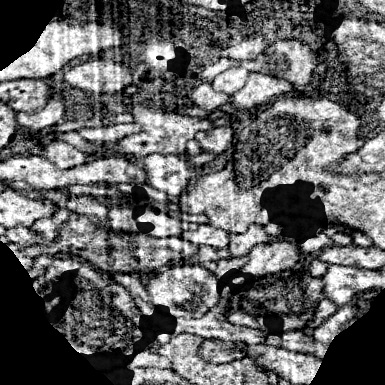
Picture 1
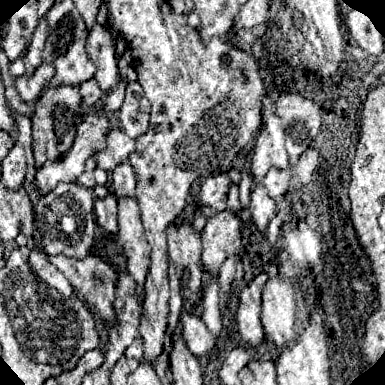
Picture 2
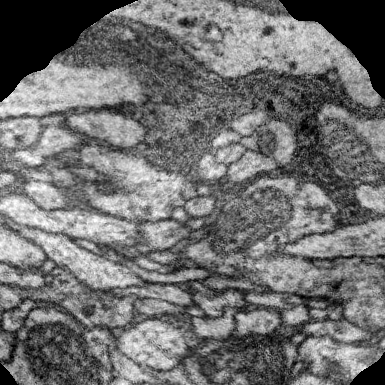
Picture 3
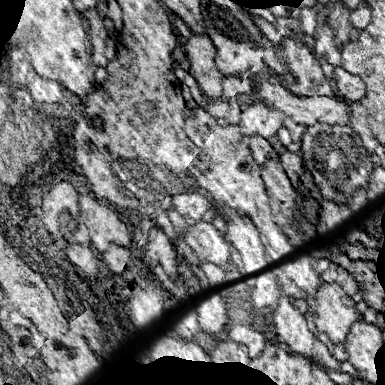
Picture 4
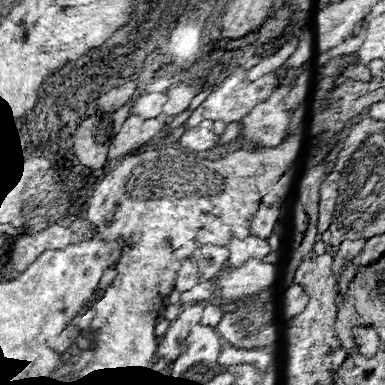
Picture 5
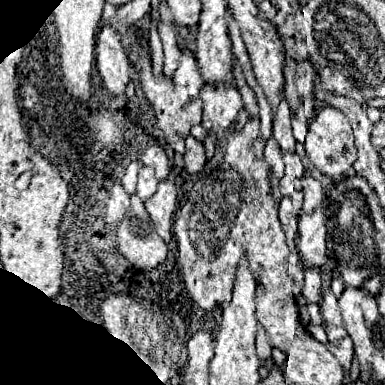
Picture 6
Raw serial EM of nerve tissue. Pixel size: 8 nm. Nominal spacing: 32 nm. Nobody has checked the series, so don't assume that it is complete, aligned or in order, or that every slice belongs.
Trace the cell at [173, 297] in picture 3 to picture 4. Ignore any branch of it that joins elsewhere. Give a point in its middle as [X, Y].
[260, 148]

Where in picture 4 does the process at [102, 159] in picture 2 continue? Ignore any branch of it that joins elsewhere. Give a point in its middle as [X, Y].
[266, 120]

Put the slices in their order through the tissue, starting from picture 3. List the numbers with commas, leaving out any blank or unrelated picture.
3, 6, 1, 5, 2, 4

